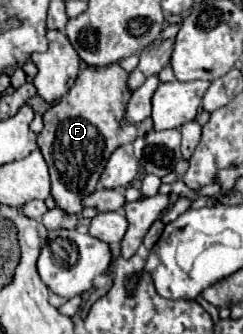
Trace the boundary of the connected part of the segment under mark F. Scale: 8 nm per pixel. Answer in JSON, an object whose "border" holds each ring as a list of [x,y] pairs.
{"border":[[[111,64],[99,70],[89,66],[79,72],[67,96],[63,96],[59,104],[53,104],[43,116],[45,128],[37,136],[37,144],[49,166],[51,196],[67,214],[83,212],[81,198],[95,190],[113,150],[123,144],[135,142],[139,128],[141,136],[151,130],[151,118],[143,120],[141,124],[127,124],[123,120],[123,108],[131,96],[125,84],[127,72],[119,64]]]}

